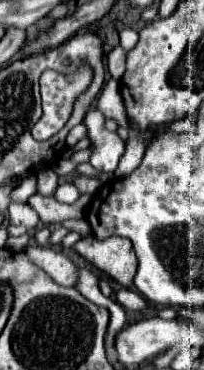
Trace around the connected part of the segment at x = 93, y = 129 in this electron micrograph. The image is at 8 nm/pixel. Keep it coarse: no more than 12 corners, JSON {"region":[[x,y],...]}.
{"region":[[90,106],[84,124],[94,144],[90,164],[114,172],[122,140],[104,128],[102,112]]}

